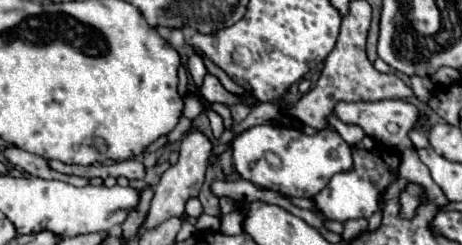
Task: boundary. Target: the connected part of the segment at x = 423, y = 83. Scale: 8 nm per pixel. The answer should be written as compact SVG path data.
M412 75L410 81L412 81L412 91L414 91L414 95L416 95L422 103L426 103L426 99L430 97L430 89L434 87L432 81L430 81L428 77L418 77L418 75Z

